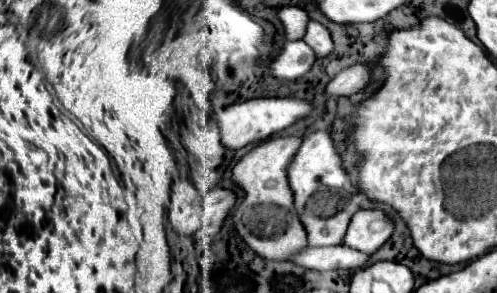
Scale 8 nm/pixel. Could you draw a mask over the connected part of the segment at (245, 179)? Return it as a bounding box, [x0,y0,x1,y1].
[230,136,306,260]

